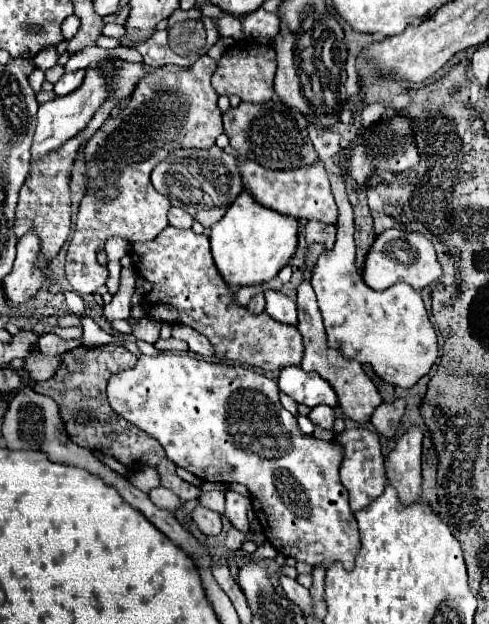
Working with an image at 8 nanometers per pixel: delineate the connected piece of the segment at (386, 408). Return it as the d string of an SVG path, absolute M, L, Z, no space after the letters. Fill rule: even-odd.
M395 399L391 403L381 403L373 415L371 415L371 423L375 425L377 433L385 435L385 437L393 437L397 431L397 425L405 413L405 399Z

